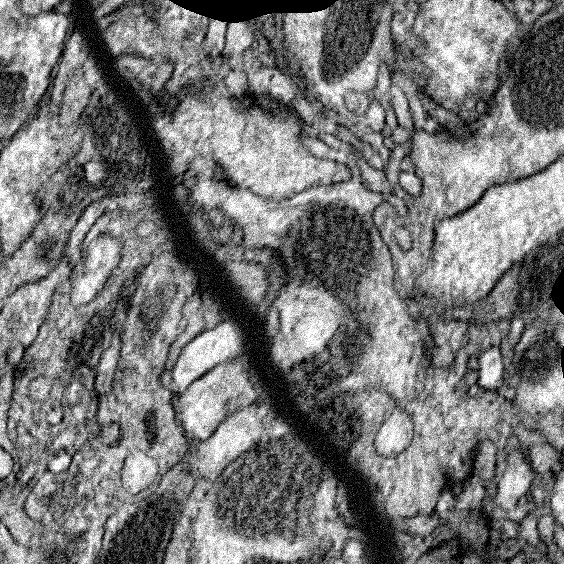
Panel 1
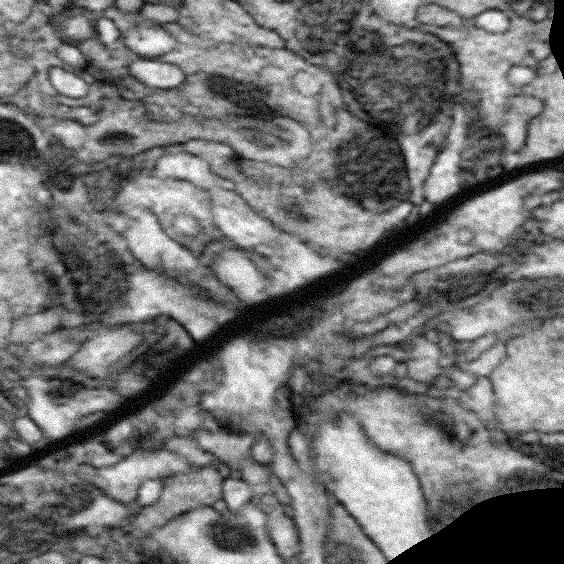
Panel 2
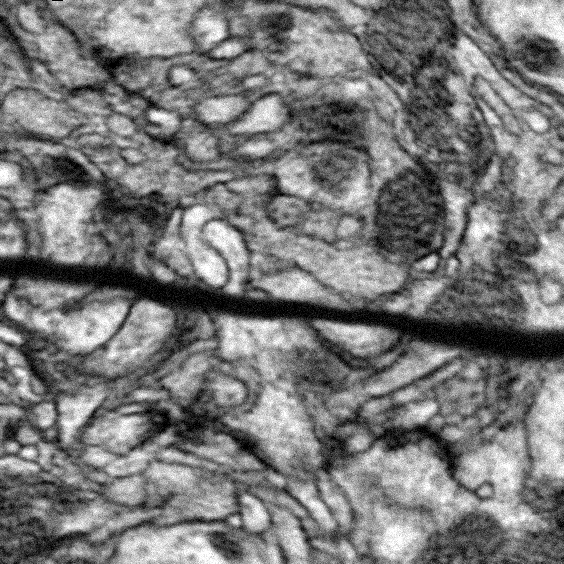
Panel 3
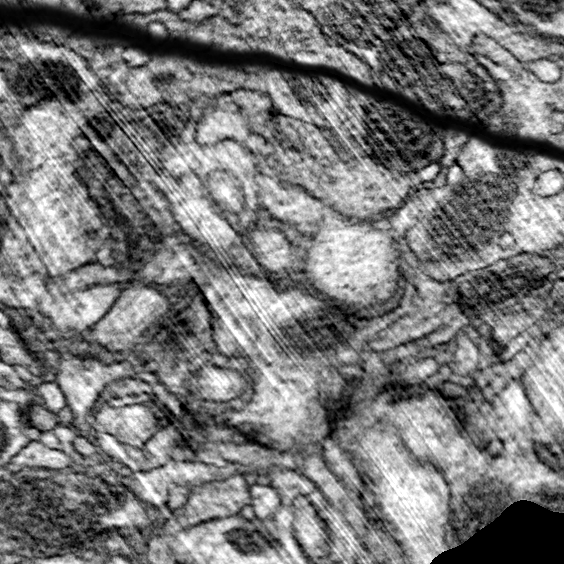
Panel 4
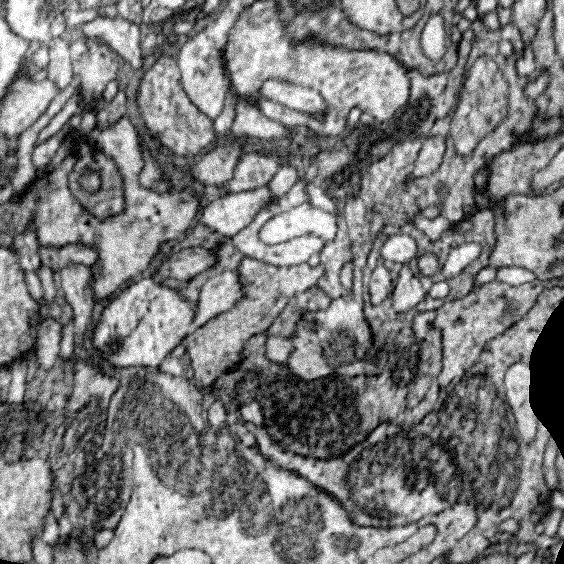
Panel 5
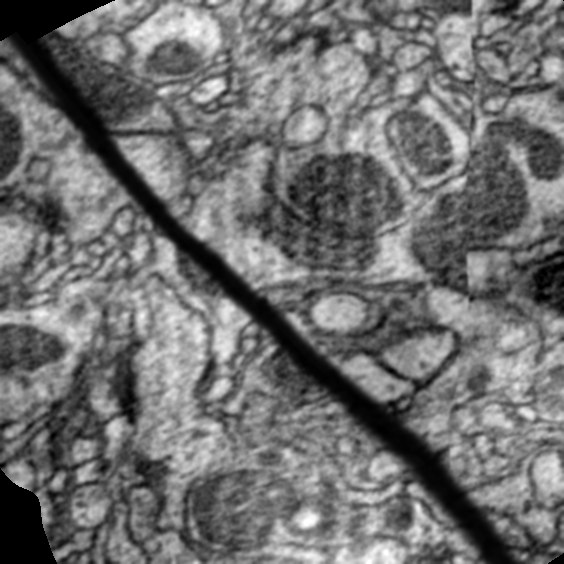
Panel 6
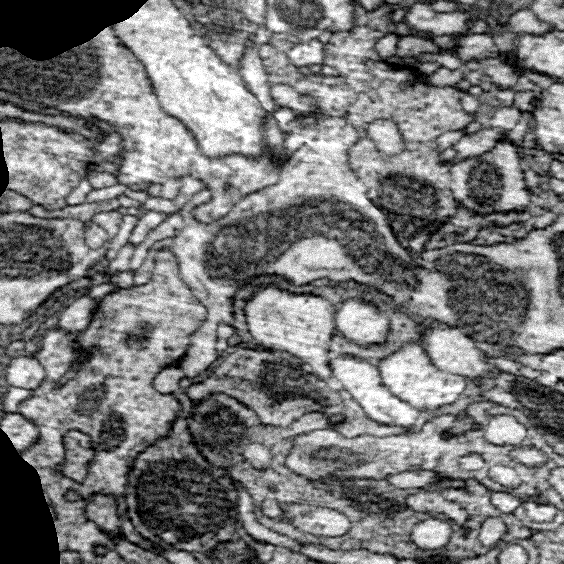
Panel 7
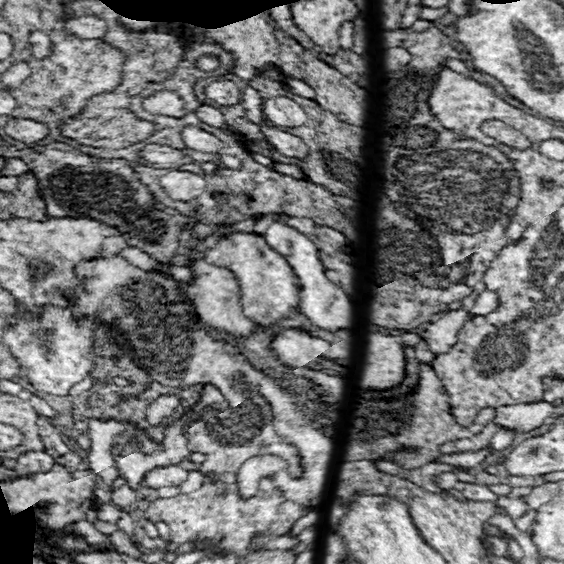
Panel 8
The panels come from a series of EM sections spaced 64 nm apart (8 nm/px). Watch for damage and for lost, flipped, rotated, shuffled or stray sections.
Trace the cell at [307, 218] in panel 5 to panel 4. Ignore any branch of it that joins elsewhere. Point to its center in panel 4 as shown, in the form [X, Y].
[216, 124]

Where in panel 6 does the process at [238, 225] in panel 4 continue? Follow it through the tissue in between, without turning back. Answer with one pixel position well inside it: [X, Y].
[421, 355]

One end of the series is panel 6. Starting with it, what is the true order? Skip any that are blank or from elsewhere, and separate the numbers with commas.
6, 1, 7, 8, 2, 4, 3, 5

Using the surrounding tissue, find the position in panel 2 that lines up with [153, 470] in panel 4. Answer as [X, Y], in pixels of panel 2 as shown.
[117, 463]

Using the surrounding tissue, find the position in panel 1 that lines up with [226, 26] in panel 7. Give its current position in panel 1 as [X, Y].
[539, 282]

